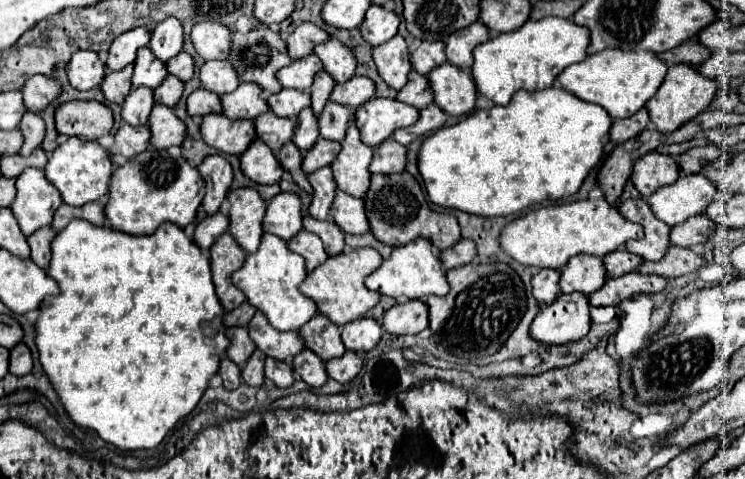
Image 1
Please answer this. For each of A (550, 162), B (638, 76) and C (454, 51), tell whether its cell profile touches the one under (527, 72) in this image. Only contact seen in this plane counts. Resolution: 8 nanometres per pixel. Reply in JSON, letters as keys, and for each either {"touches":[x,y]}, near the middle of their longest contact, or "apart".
{"A":{"touches":[526,91]},"B":{"touches":[568,66]},"C":{"touches":[472,52]}}

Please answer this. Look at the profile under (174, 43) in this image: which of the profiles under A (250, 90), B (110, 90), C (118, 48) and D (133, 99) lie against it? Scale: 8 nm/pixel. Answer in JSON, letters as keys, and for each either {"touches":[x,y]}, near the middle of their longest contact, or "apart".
{"A":"apart","B":"apart","C":{"touches":[149,38]},"D":"apart"}

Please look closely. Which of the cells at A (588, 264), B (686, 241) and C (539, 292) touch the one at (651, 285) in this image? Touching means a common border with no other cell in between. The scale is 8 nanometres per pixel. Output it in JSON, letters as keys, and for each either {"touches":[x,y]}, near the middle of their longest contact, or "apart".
{"A":{"touches":[597,289]},"B":"apart","C":"apart"}

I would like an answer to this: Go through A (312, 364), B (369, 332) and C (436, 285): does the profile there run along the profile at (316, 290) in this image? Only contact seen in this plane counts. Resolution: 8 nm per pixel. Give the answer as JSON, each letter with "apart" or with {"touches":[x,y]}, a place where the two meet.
{"A":"apart","B":{"touches":[352,321]},"C":{"touches":[368,275]}}

